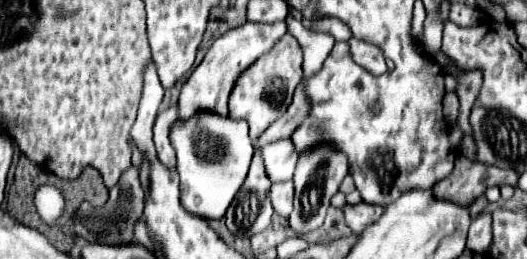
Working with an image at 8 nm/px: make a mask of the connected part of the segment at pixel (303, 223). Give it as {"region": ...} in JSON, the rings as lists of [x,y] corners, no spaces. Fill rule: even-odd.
{"region":[[[329,145],[315,147],[313,151],[307,151],[299,157],[299,163],[297,163],[297,169],[295,169],[295,175],[293,175],[295,207],[293,207],[293,213],[287,219],[289,227],[295,233],[309,233],[309,231],[315,231],[323,225],[329,201],[339,191],[339,185],[341,185],[345,175],[347,175],[347,157],[337,153]]]}

